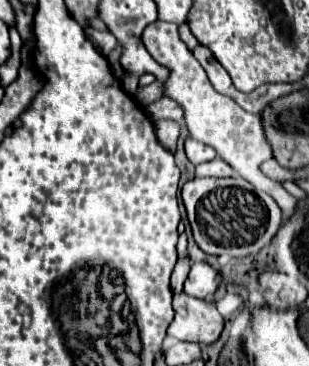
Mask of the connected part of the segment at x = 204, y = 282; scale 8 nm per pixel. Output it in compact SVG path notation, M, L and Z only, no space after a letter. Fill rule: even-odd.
M195 262L185 280L185 292L201 300L213 300L215 290L217 290L217 272L205 262Z

